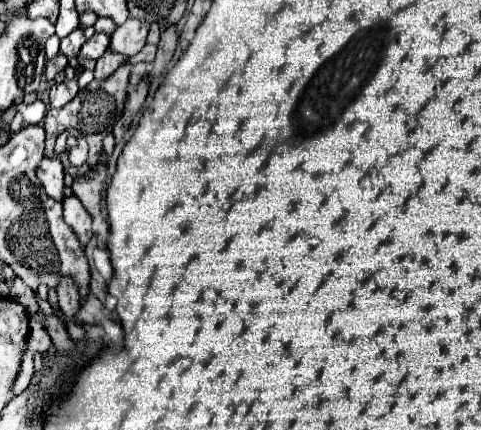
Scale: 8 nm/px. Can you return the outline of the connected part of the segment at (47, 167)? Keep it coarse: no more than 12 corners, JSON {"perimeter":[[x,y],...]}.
{"perimeter":[[42,159],[38,179],[46,193],[64,199],[64,171],[58,159]]}

